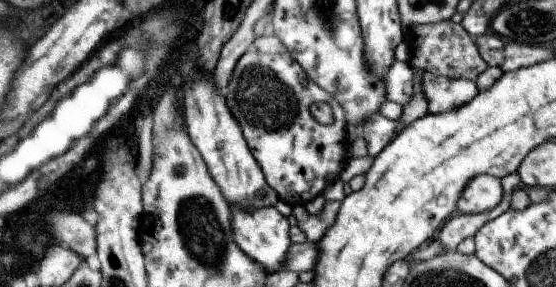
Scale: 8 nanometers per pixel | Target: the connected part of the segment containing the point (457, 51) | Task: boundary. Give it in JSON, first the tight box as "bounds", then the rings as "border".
{"bounds":[399,20,487,129],"border":[[[442,20],[433,24],[422,24],[414,26],[410,35],[406,36],[409,46],[415,51],[410,65],[415,73],[415,96],[413,101],[404,107],[404,113],[399,119],[399,127],[404,129],[412,125],[412,122],[419,120],[427,114],[427,103],[424,99],[420,87],[420,76],[428,72],[433,76],[444,76],[455,80],[476,80],[479,73],[487,68],[487,64],[480,57],[474,45],[473,38],[470,37],[460,24],[455,24],[448,20]]]}

